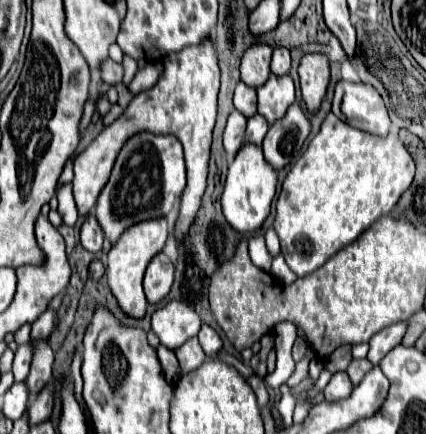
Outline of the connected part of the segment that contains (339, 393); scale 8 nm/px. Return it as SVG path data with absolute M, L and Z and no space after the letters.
M338 372L332 376L326 388L323 390L326 401L336 401L350 396L353 384L346 372Z

